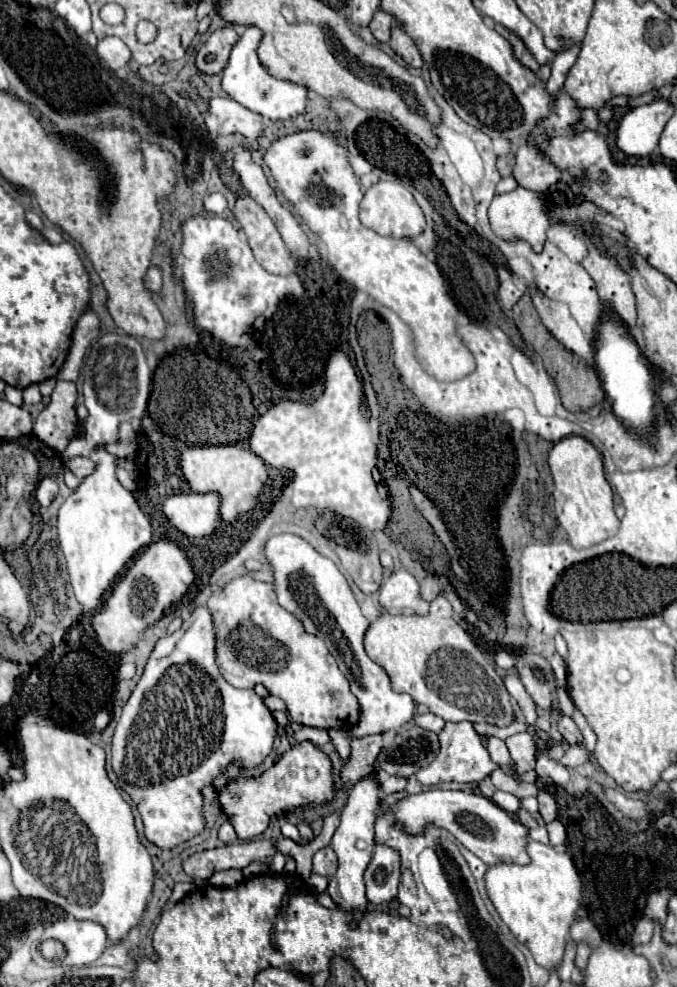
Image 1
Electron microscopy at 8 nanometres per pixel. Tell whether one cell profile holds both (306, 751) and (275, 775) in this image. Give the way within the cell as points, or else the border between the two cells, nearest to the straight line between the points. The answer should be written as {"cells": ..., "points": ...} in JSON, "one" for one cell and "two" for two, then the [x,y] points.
{"cells":"one","points":[[288,758]]}

